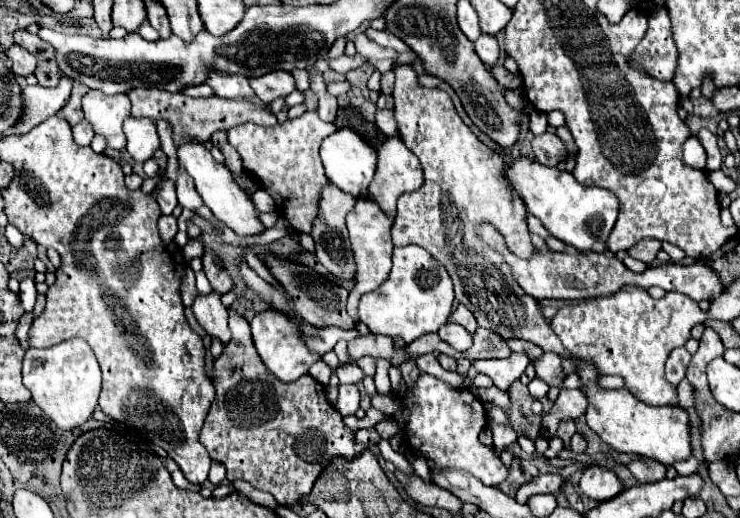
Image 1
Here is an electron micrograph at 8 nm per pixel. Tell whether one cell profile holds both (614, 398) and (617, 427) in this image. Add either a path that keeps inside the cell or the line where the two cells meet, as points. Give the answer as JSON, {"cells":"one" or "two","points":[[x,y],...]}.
{"cells":"one","points":[[616,427]]}

